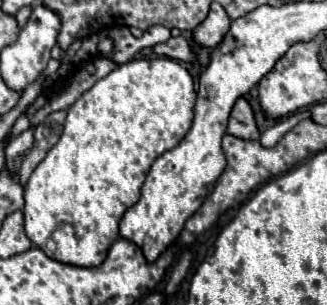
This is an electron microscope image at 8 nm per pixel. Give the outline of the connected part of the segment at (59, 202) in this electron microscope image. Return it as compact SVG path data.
M159 57L159 59L131 59L131 61L123 63L119 69L111 71L107 77L99 79L89 91L85 91L67 109L67 121L65 121L65 129L61 133L61 139L47 153L47 157L37 165L37 169L29 177L29 183L25 185L25 209L23 209L23 213L25 213L25 233L33 241L33 245L37 245L51 259L57 259L61 263L71 263L71 265L79 265L79 267L97 267L97 265L101 265L105 261L105 257L107 257L107 251L109 251L111 243L115 239L119 239L119 219L141 197L141 185L145 181L145 175L147 175L151 163L159 155L163 155L165 151L173 149L187 135L187 131L191 127L191 121L193 121L193 105L195 105L195 101L197 101L197 93L195 93L195 83L193 83L191 73L185 67L181 67L175 59L167 59L167 57Z

